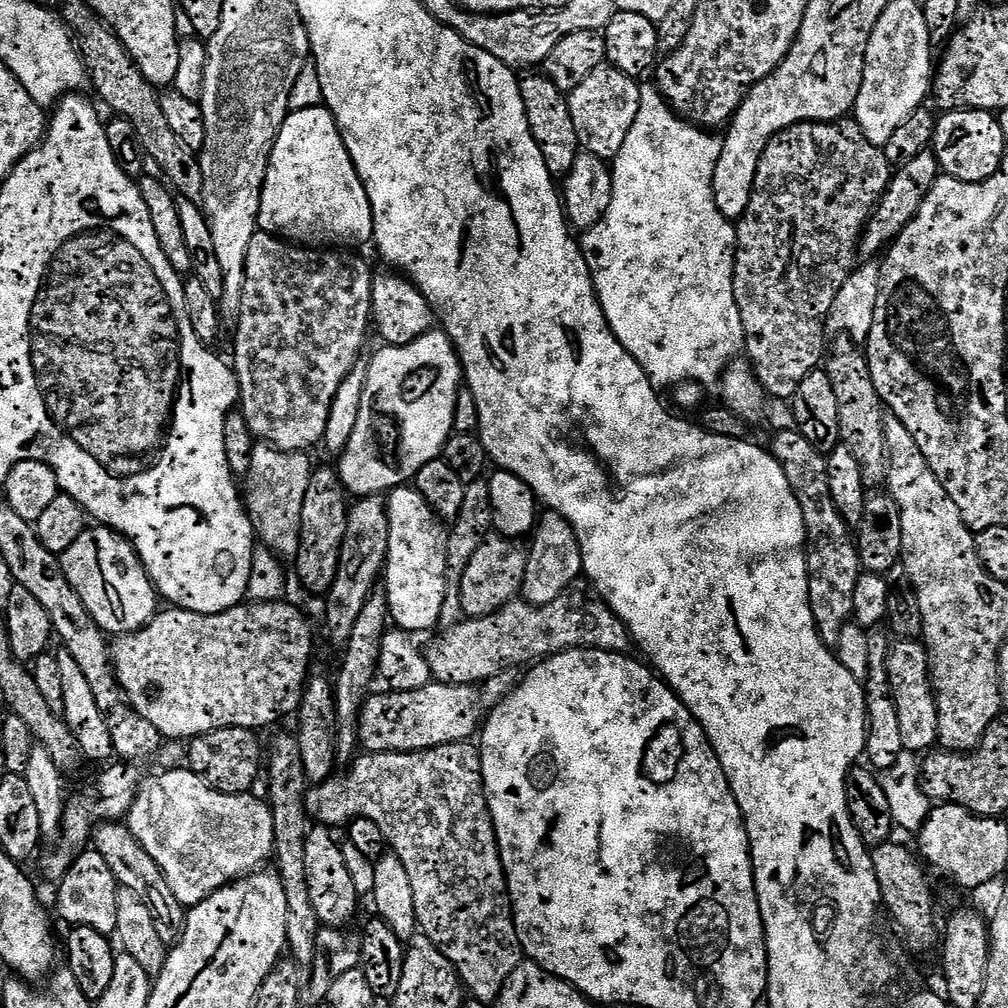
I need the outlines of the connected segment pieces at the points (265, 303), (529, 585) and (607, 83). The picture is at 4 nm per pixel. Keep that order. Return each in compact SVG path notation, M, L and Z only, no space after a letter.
M257 231L254 234L254 238L250 238L250 246L248 247L248 253L244 259L244 266L242 269L242 277L244 276L244 293L240 296L240 321L236 324L236 364L234 363L234 375L236 381L240 383L240 399L238 401L239 411L244 411L244 420L248 423L248 428L257 437L257 441L271 444L274 448L280 448L283 452L304 452L312 448L316 443L319 442L323 436L326 436L328 432L328 420L333 415L332 410L332 398L335 396L336 391L339 390L343 384L344 379L352 372L352 367L356 364L356 359L360 356L360 351L364 348L364 331L369 331L370 328L370 317L372 315L372 278L374 275L373 269L368 269L368 264L363 260L362 257L356 256L360 254L353 254L348 250L317 250L312 246L297 246L295 243L289 242L279 236L272 236L269 232Z
M548 510L539 517L531 540L532 548L527 555L527 570L522 581L523 599L537 606L557 603L579 581L576 579L581 579L582 576L584 559L576 531L570 526L570 522L566 522L566 518Z
M605 62L590 70L582 86L567 93L570 118L574 118L574 130L583 151L605 162L616 159L622 142L626 142L626 134L630 134L630 126L634 126L634 118L638 118L640 89L641 85L633 77Z

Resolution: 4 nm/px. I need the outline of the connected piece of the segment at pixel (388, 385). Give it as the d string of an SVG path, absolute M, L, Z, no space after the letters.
M433 330L409 344L389 344L381 349L368 364L368 377L360 392L360 409L356 412L348 445L338 463L345 489L351 495L353 492L356 498L387 494L394 488L415 481L418 470L422 470L426 462L437 459L449 436L453 435L452 423L456 420L456 399L460 396L460 388L462 392L462 365L447 332Z

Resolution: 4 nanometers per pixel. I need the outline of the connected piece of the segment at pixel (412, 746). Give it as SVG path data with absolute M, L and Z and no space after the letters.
M431 682L424 689L410 690L409 692L385 691L385 696L369 695L364 702L363 709L359 716L359 733L358 740L361 745L365 744L369 753L373 752L421 752L427 748L437 748L443 744L462 744L471 741L477 735L478 729L482 724L482 716L480 720L480 696L475 687L467 684L437 684Z

